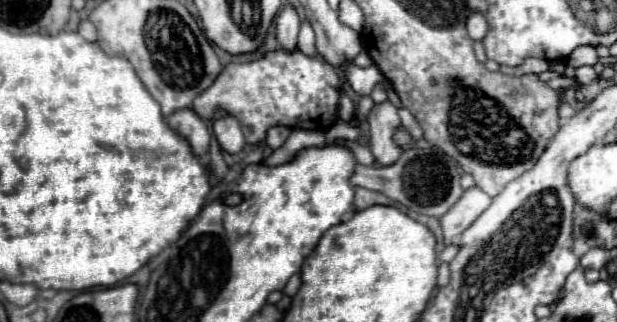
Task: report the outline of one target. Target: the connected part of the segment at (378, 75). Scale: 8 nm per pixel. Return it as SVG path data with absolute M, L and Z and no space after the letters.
M356 64L346 66L346 76L348 76L348 84L352 86L352 90L360 96L370 94L372 88L384 80L382 72L374 64L368 66L368 68L360 68Z

